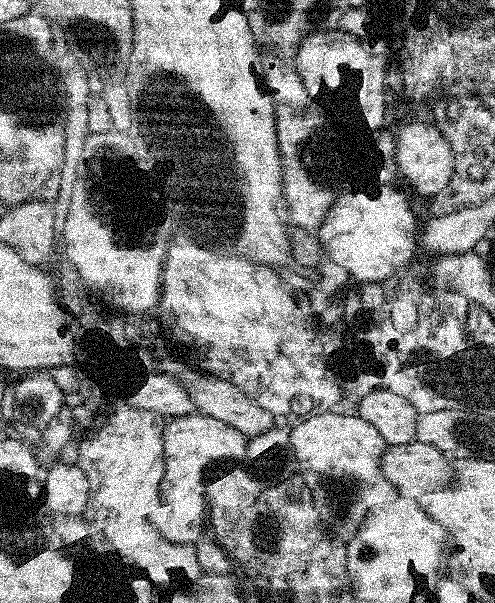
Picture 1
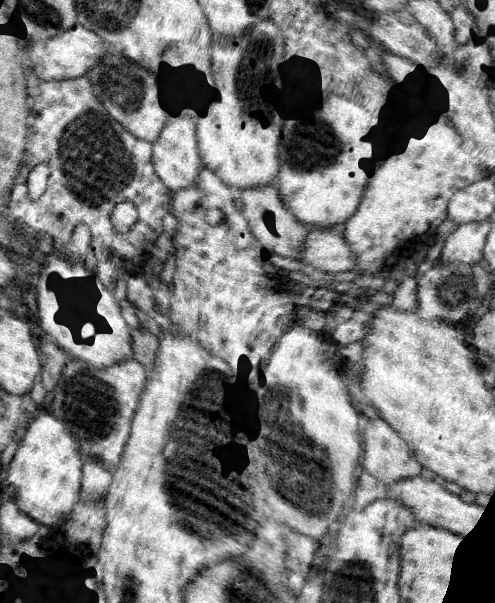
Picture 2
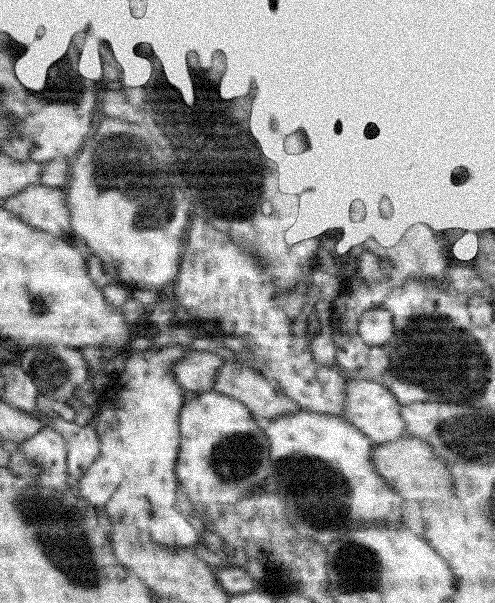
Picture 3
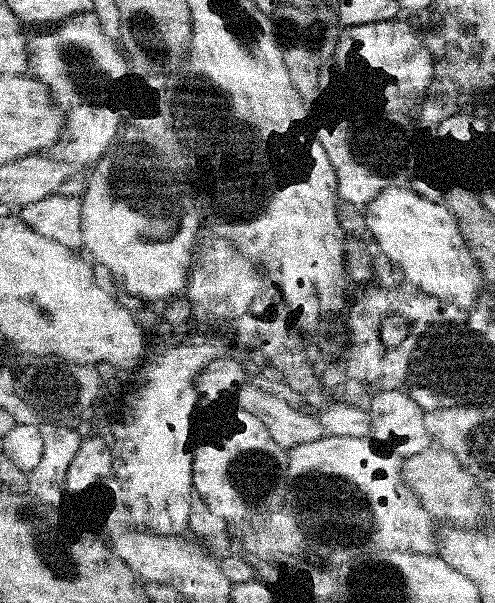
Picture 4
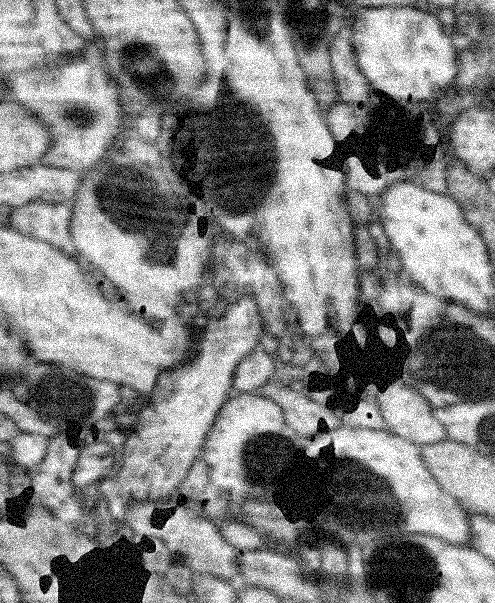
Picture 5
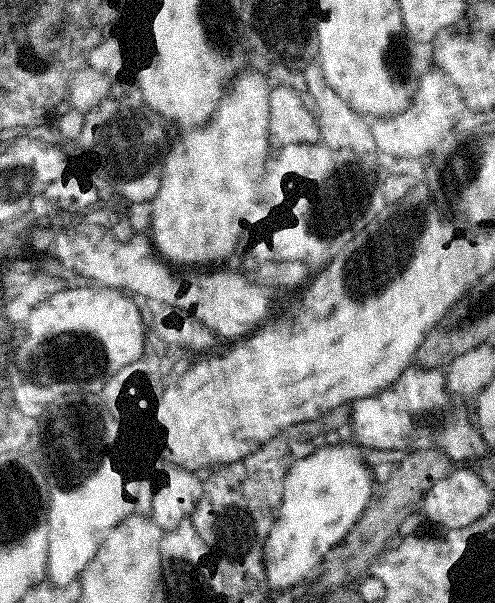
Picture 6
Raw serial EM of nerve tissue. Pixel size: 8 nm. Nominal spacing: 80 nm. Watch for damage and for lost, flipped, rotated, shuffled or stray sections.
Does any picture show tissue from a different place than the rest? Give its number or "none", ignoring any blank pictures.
none

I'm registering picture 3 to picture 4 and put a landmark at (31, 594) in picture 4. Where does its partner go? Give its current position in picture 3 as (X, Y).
(48, 595)

